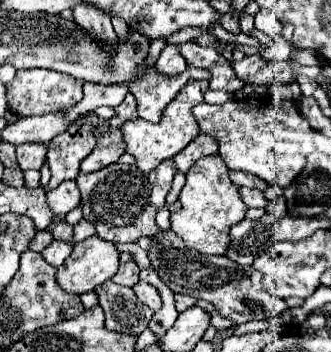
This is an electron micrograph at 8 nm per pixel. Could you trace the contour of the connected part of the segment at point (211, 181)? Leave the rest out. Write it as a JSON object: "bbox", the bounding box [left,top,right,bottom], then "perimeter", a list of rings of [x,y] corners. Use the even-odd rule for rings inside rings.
{"bbox":[171,154,247,254],"perimeter":[[[219,154],[199,158],[187,172],[187,182],[179,194],[181,210],[171,214],[171,230],[185,240],[189,248],[201,254],[225,254],[229,244],[229,228],[245,218],[247,206],[241,200],[239,188],[229,180],[229,168]]]}

